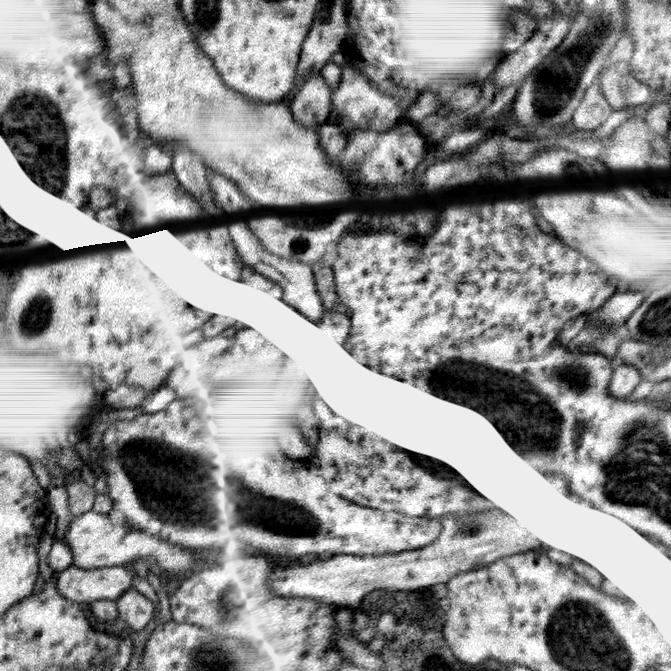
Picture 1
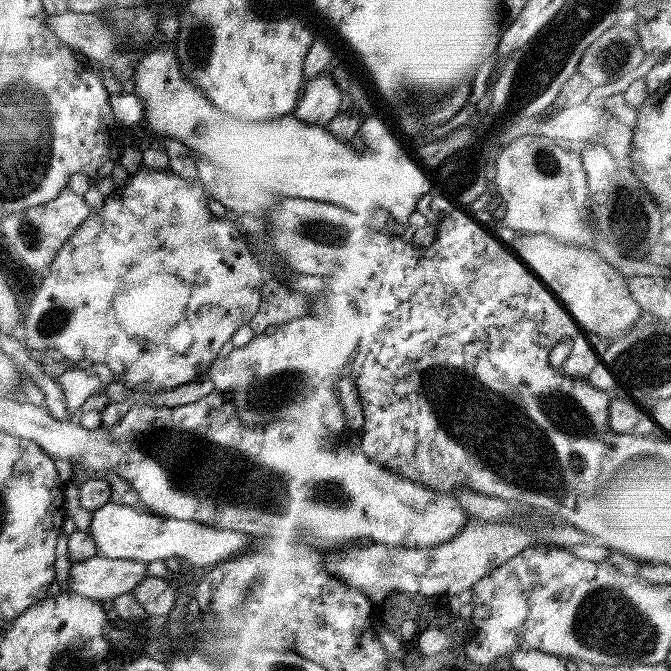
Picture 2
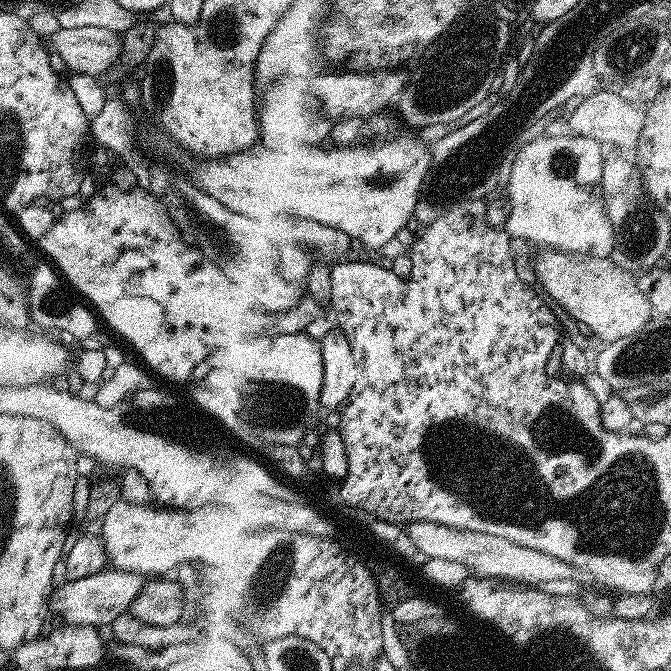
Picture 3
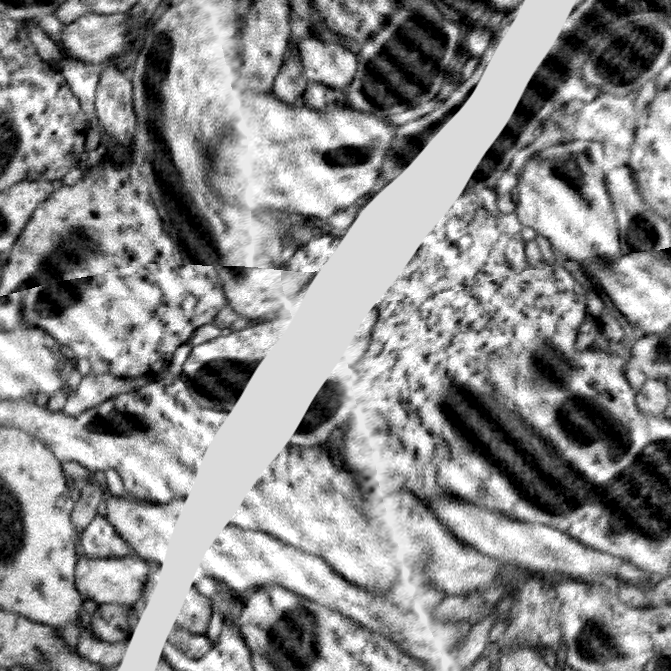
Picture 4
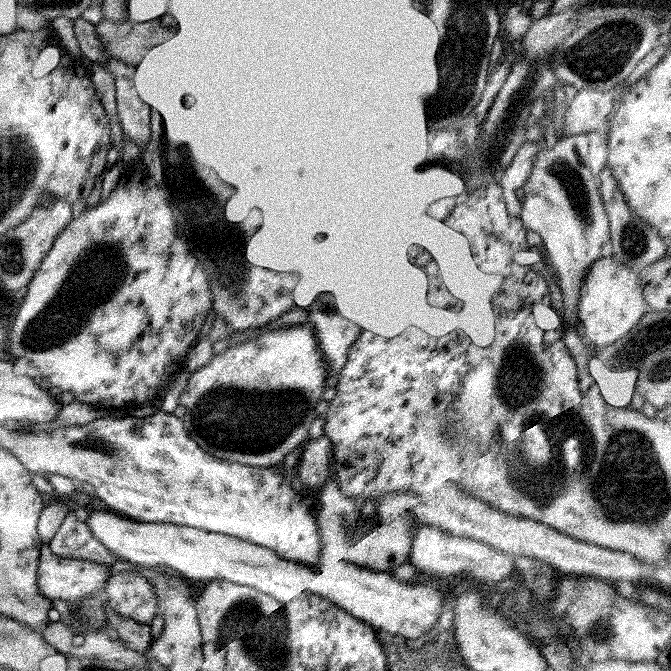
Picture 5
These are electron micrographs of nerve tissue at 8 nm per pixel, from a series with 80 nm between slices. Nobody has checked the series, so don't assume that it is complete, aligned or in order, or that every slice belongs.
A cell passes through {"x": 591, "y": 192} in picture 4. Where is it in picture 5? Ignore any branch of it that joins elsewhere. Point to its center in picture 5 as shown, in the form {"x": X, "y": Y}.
{"x": 558, "y": 196}

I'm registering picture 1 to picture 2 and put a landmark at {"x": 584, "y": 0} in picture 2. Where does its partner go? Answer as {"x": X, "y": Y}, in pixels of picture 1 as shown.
{"x": 589, "y": 21}

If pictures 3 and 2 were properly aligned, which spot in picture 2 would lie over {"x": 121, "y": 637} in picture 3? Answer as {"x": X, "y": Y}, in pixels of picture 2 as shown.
{"x": 119, "y": 618}

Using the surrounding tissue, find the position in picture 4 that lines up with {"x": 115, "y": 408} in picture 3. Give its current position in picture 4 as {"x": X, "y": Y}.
{"x": 88, "y": 416}

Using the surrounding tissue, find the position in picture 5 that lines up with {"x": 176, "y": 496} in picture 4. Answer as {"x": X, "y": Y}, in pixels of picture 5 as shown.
{"x": 167, "y": 521}

